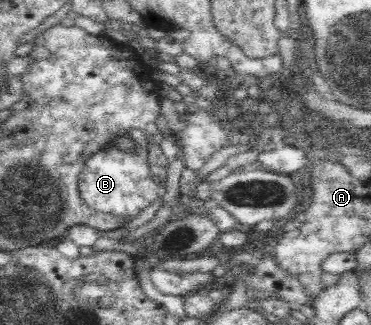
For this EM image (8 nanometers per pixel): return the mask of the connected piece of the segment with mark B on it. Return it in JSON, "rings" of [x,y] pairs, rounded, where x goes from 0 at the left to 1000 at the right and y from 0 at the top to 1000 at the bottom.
{"rings":[[[375,397],[353,400],[345,412],[377,446],[372,474],[332,474],[310,455],[302,434],[283,458],[232,492],[221,529],[210,542],[210,597],[224,628],[264,655],[296,658],[313,671],[353,671],[375,665],[396,637],[412,634],[437,615],[447,591],[447,572],[437,572],[412,545],[404,523],[404,486],[399,483],[399,428],[394,412]]]}

